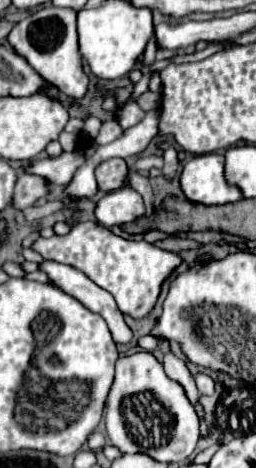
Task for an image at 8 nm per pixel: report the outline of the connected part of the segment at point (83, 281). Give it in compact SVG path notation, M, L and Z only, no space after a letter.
M48 260L48 262L40 264L40 268L50 276L50 280L60 290L64 290L66 294L74 296L88 310L100 314L106 320L114 342L130 342L132 340L132 332L126 326L124 316L118 310L118 306L116 306L116 302L114 302L110 292L106 292L100 286L96 286L84 272L80 272L80 270L72 268L72 266Z

